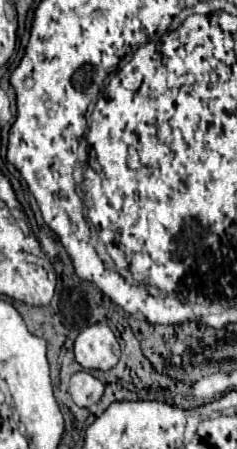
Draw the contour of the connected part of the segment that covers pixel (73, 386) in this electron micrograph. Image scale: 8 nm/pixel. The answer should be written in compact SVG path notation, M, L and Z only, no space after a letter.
M81 370L71 376L69 394L77 406L87 408L87 406L93 406L99 402L99 398L103 396L103 384L89 372Z

